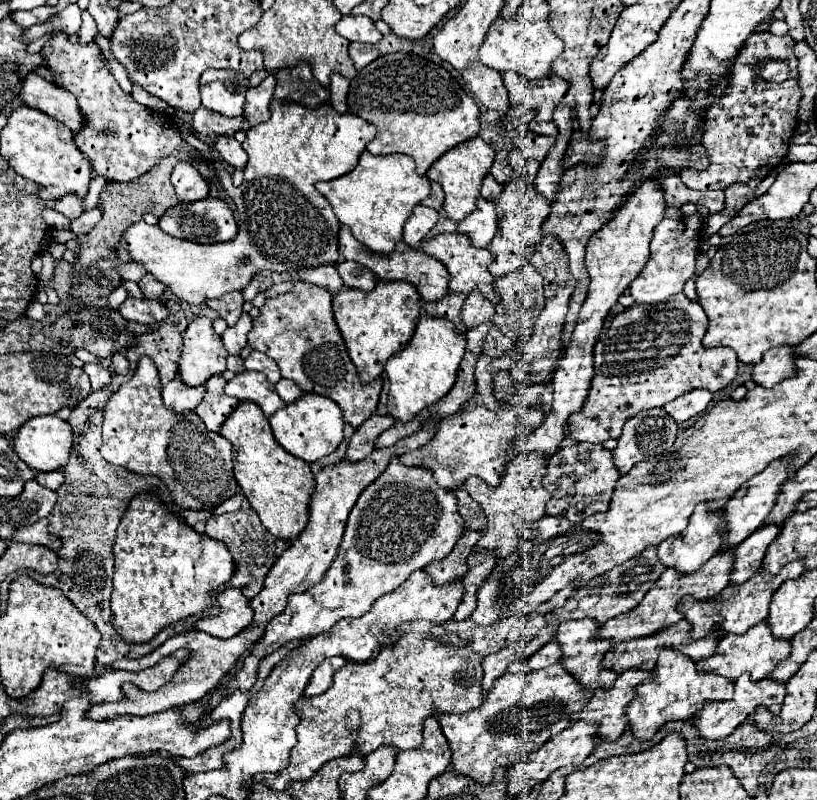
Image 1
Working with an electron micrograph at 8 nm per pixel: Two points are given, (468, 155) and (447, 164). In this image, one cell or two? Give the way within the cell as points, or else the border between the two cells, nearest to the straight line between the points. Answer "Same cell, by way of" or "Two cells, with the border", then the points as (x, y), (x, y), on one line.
Same cell, by way of (457, 158)

